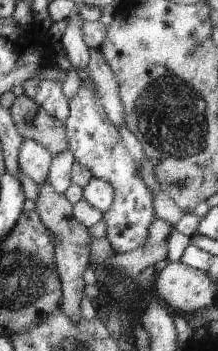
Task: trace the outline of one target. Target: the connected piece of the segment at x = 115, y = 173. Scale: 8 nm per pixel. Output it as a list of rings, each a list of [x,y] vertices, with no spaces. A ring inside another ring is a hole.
[[[81,84],[75,96],[69,100],[69,107],[69,119],[64,123],[68,149],[73,153],[75,161],[87,167],[93,177],[109,181],[109,185],[113,185],[115,189],[113,205],[102,217],[107,227],[107,239],[114,253],[141,249],[147,243],[149,227],[156,215],[152,191],[141,177],[135,157],[130,156],[119,137],[118,127],[105,113],[94,85]]]

